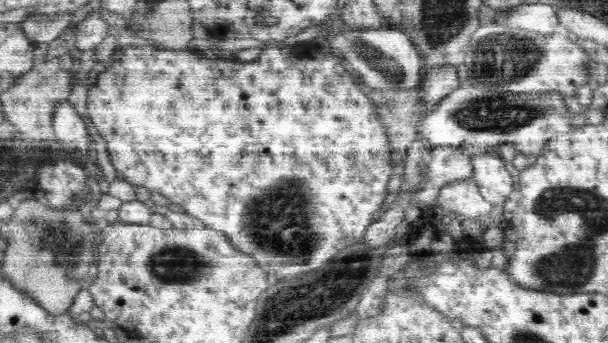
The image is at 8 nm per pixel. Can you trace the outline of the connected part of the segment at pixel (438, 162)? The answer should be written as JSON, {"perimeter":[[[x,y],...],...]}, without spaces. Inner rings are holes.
{"perimeter":[[[433,147],[431,160],[427,164],[426,176],[428,176],[428,180],[423,188],[417,191],[415,202],[433,206],[445,184],[455,182],[455,180],[473,178],[471,157],[465,156],[462,148]]]}

